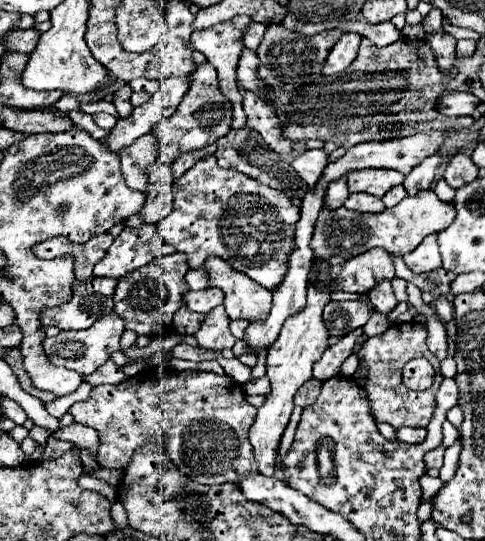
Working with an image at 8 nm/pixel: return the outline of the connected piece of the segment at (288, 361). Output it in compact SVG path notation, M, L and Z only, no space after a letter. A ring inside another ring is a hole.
M314 261L314 267L310 271L310 285L308 285L308 305L298 315L292 315L284 323L278 339L268 349L266 375L272 383L272 391L266 395L266 401L258 409L258 417L250 429L250 443L254 447L258 473L268 475L268 477L274 475L276 449L278 449L280 437L282 437L282 433L290 421L292 409L294 409L294 403L292 403L294 393L302 387L302 383L312 379L312 365L322 357L322 353L330 345L330 335L328 335L324 321L322 321L322 309L330 301L330 291L332 291L330 281L328 281L328 273L330 273L330 267L326 263ZM314 283L318 283L322 289L318 289Z

